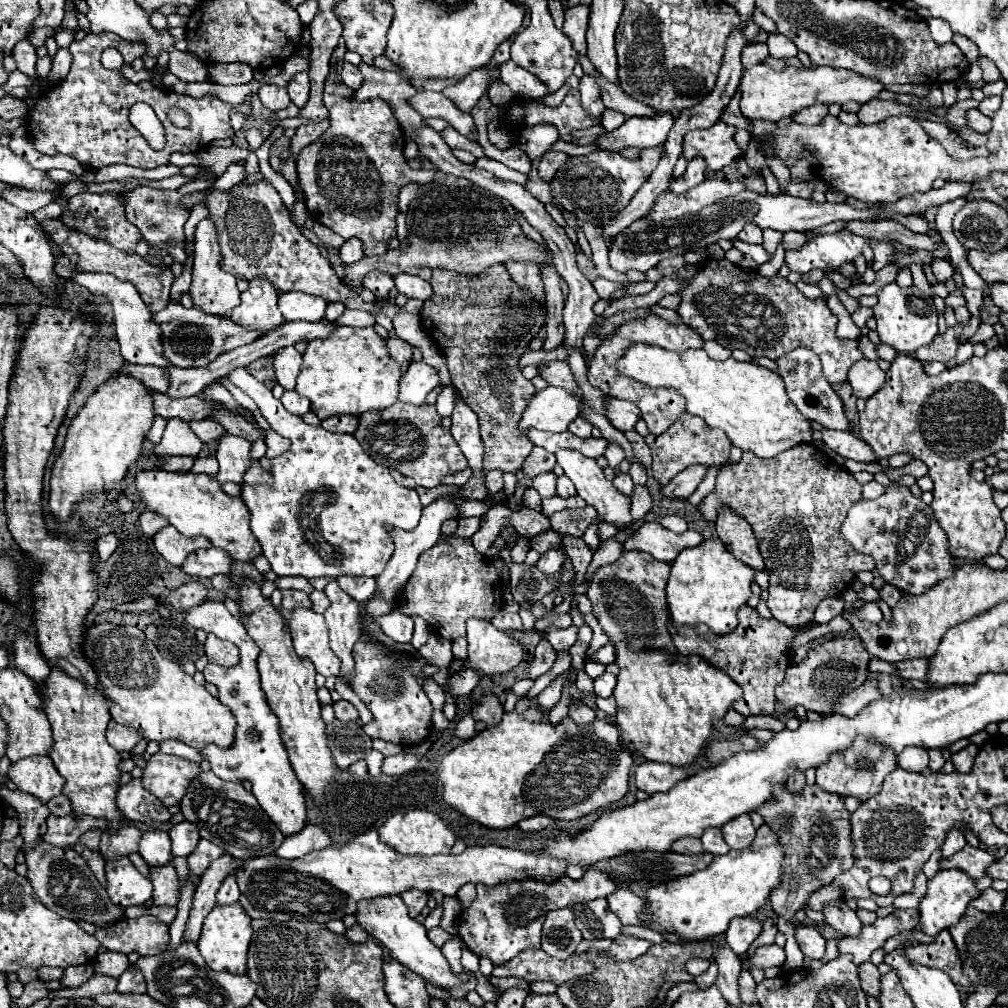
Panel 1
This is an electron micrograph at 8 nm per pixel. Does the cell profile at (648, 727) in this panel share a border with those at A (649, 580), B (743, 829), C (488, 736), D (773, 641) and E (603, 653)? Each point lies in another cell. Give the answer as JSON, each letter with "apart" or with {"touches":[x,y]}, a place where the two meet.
{"A":{"touches":[646,648]},"B":"apart","C":{"touches":[620,737]},"D":{"touches":[720,669]},"E":{"touches":[615,652]}}

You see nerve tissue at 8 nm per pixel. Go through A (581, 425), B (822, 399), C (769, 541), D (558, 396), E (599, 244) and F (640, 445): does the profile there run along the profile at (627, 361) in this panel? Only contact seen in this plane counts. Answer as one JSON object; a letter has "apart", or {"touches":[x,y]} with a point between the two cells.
{"A":"apart","B":{"touches":[789,398]},"C":{"touches":[778,454]},"D":"apart","E":"apart","F":"apart"}

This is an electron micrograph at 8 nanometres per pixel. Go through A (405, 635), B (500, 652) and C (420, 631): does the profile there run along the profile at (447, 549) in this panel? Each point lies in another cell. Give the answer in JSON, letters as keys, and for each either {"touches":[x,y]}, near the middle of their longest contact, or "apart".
{"A":{"touches":[404,613]},"B":{"touches":[477,618]},"C":{"touches":[423,620]}}

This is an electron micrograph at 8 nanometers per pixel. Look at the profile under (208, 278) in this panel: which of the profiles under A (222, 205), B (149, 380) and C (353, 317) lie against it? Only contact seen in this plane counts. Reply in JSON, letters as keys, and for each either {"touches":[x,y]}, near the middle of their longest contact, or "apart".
{"A":{"touches":[220,248]},"B":"apart","C":"apart"}

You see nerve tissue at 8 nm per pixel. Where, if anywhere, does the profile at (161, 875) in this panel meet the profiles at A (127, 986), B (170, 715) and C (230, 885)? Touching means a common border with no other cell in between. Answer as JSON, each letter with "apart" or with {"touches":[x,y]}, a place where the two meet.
{"A":"apart","B":"apart","C":"apart"}

